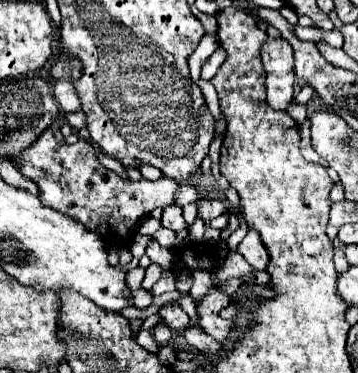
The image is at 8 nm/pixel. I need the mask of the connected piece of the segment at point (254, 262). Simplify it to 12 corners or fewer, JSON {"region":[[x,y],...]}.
{"region":[[249,229],[237,251],[247,263],[265,271],[269,253],[257,231]]}

